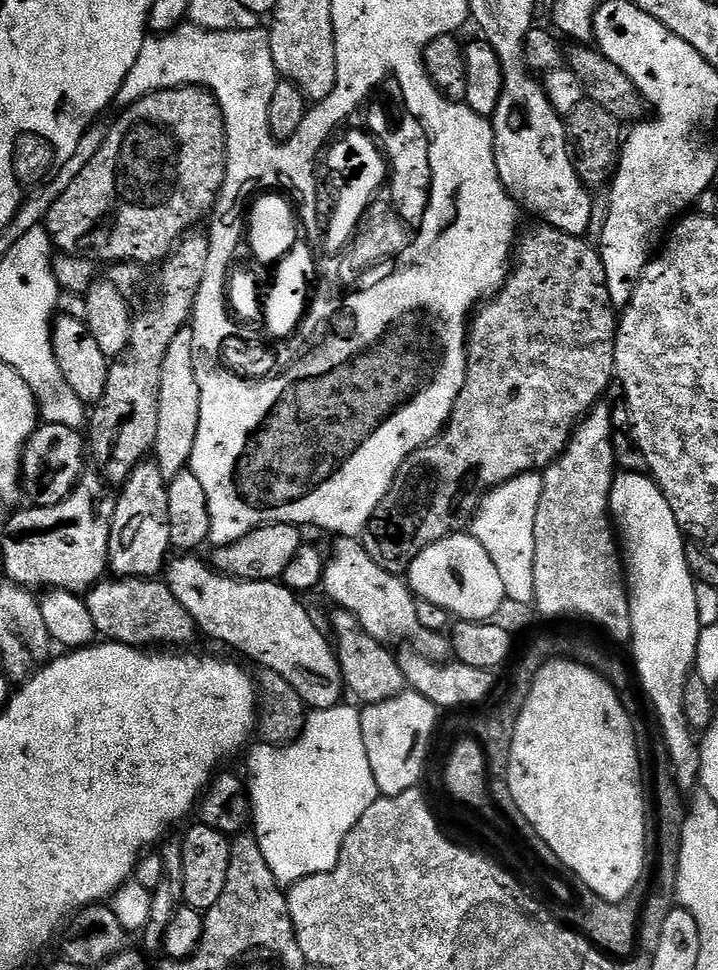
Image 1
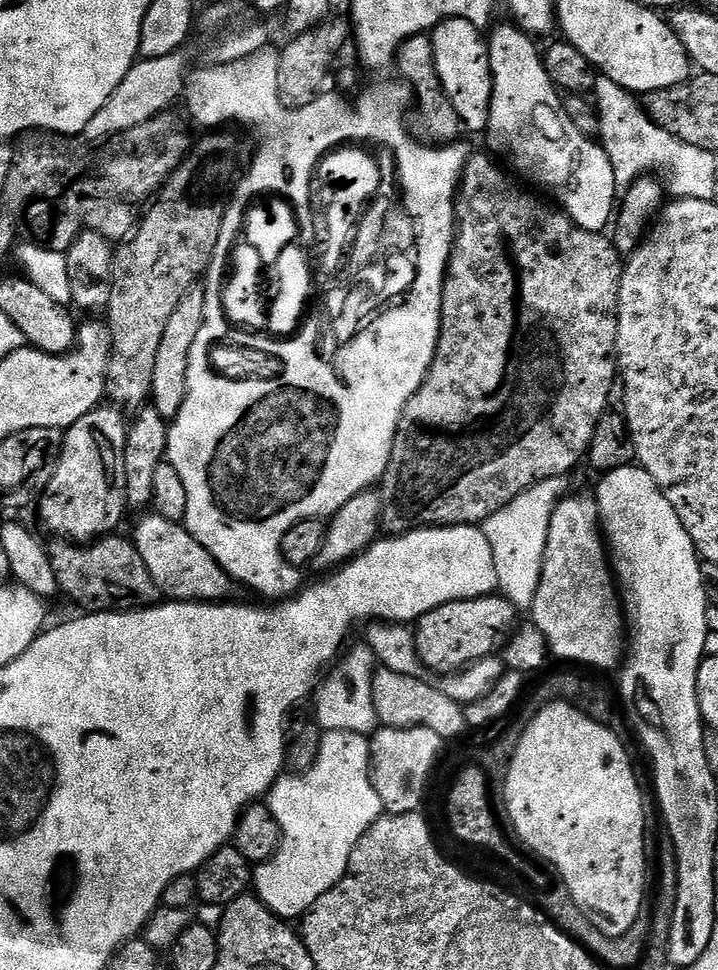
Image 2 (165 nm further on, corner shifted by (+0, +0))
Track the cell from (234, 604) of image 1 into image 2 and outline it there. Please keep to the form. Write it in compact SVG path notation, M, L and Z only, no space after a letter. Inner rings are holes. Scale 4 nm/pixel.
M149 514L137 522L130 539L138 554L142 554L142 562L146 562L146 570L150 570L161 597L172 602L224 602L231 597L228 595L234 589L232 577L222 571L210 550L192 537L183 523Z

